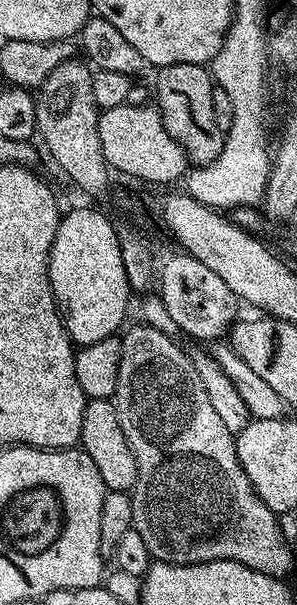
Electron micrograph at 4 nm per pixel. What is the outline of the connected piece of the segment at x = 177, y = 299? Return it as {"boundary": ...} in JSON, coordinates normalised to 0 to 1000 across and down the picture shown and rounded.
{"boundary":[[[593,417],[552,440],[545,435],[542,451],[529,460],[529,479],[532,476],[549,484],[545,511],[562,512],[569,522],[582,522],[593,540],[606,547],[620,545],[643,559],[747,560],[795,531],[798,494],[758,463],[744,463],[731,450],[690,443],[690,436],[677,436],[677,430],[643,420]]]}

